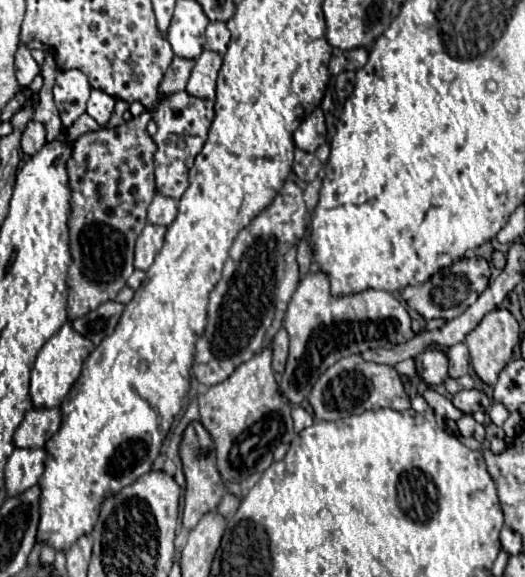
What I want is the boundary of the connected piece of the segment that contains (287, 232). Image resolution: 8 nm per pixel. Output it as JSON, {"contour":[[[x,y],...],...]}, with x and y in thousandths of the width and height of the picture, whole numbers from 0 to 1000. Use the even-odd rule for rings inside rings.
{"contour":[[[547,310],[520,352],[451,407],[425,480],[398,511],[394,567],[375,588],[368,646],[379,664],[429,660],[459,629],[516,598],[570,490],[566,425],[581,407],[581,373],[577,331]]]}

